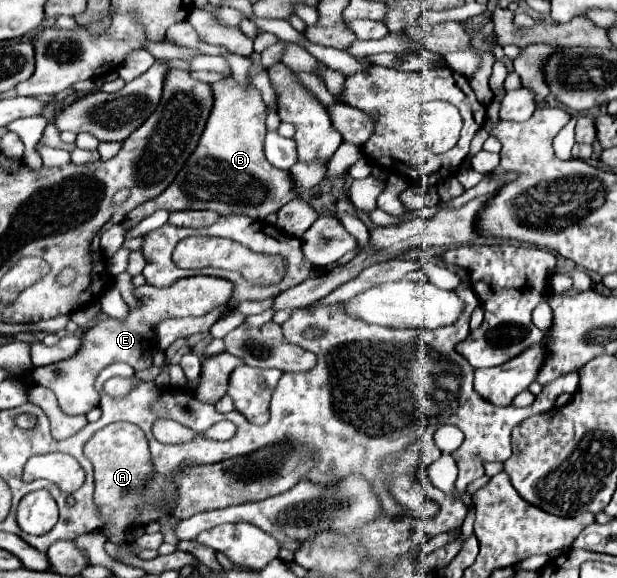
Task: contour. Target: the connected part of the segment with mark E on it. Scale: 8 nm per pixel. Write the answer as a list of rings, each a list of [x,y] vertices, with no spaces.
[[[189,276],[177,280],[169,288],[155,288],[143,284],[135,288],[133,294],[137,296],[139,306],[129,306],[129,314],[125,320],[115,320],[109,316],[97,320],[91,328],[87,328],[79,336],[81,348],[75,356],[49,366],[39,366],[31,372],[31,378],[37,384],[49,388],[57,396],[57,402],[65,414],[87,414],[89,410],[99,406],[99,392],[95,390],[95,378],[105,366],[113,362],[125,362],[135,372],[149,368],[153,364],[153,354],[159,348],[155,332],[159,322],[181,316],[205,316],[215,308],[225,306],[233,296],[233,282],[215,276]]]

